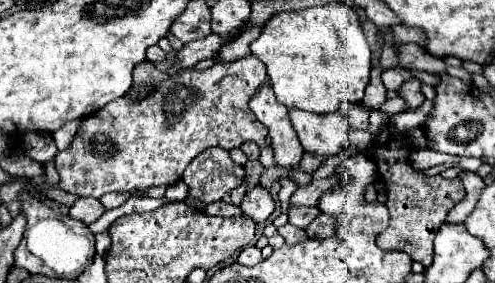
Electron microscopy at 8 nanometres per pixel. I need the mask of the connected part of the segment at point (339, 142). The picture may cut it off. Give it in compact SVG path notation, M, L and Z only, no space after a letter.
M293 107L289 119L305 151L329 157L337 155L347 143L347 119L341 113L317 115Z

